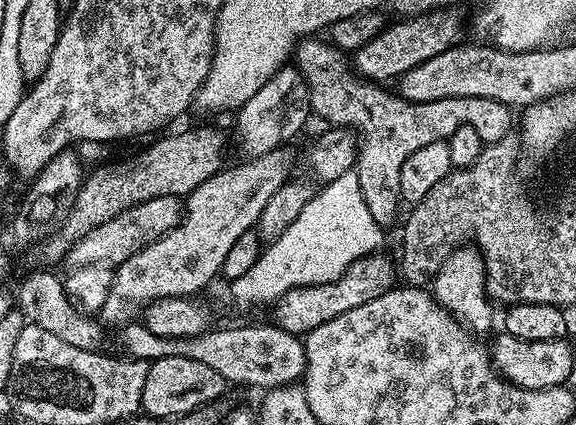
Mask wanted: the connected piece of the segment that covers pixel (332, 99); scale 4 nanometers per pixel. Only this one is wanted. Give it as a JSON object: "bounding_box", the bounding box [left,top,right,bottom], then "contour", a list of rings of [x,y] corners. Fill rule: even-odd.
{"bounding_box":[294,37,513,226],"contour":[[[301,37],[295,43],[294,64],[306,80],[312,114],[325,118],[329,127],[347,128],[358,135],[354,169],[360,185],[360,200],[367,217],[369,214],[380,226],[390,225],[396,218],[396,209],[402,206],[402,164],[418,148],[445,141],[463,126],[475,128],[486,144],[502,142],[507,134],[513,133],[513,107],[478,96],[407,102],[399,93],[392,91],[391,94],[383,85],[361,78],[349,55],[331,41],[308,37]]]}

